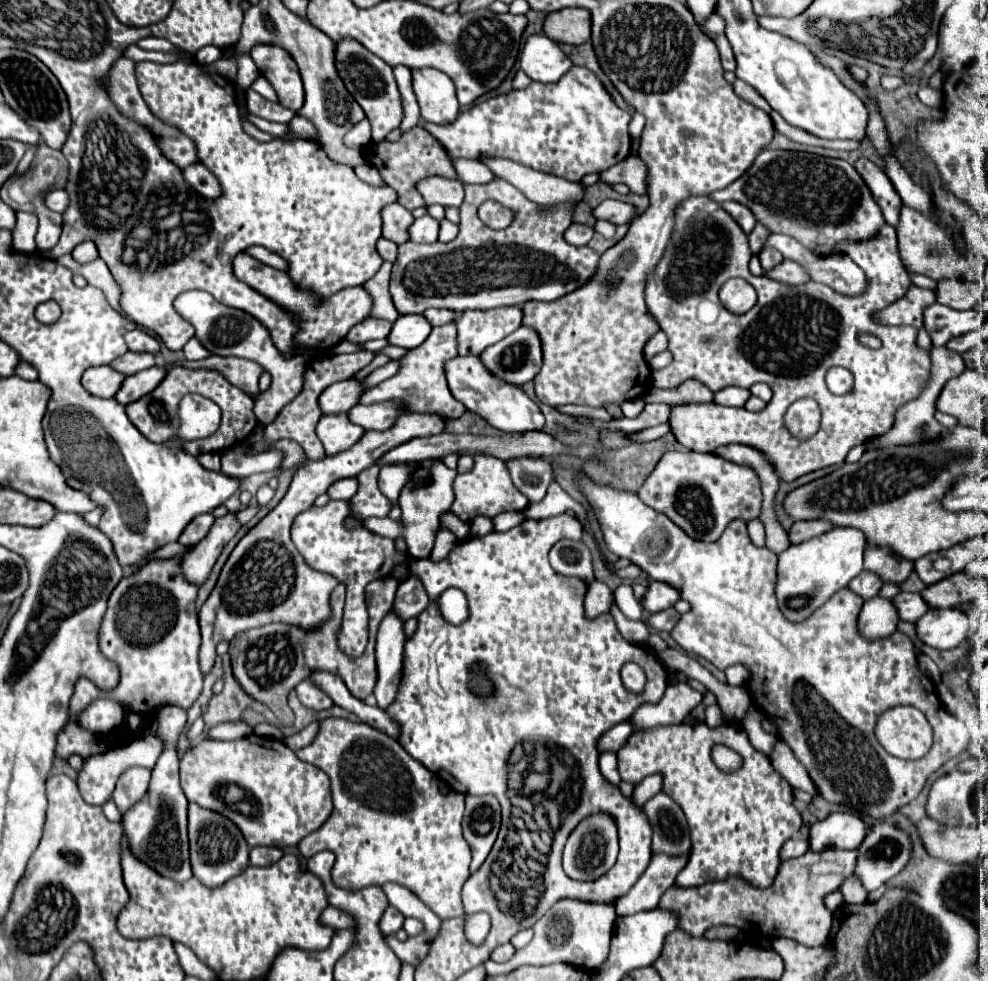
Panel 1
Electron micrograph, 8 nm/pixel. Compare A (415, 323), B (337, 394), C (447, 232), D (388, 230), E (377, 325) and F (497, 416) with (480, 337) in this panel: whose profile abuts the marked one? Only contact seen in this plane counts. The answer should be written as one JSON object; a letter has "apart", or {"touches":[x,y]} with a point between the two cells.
{"A":"apart","B":"apart","C":"apart","D":"apart","E":"apart","F":{"touches":[468,355]}}

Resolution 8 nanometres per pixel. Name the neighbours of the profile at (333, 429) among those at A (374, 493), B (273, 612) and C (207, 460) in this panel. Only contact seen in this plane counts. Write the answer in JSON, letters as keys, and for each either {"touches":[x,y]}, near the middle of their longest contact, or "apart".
{"A":"apart","B":{"touches":[347,448]},"C":"apart"}

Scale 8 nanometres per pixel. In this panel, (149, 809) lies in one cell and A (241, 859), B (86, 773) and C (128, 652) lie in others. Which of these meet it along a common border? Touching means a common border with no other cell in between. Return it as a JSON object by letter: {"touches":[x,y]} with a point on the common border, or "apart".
{"A":{"touches":[188,840]},"B":{"touches":[162,749]},"C":{"touches":[177,706]}}

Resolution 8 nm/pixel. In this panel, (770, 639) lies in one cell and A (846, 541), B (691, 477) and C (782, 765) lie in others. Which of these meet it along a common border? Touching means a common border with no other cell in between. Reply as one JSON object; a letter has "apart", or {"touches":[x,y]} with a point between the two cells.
{"A":{"touches":[779,607]},"B":{"touches":[680,526]},"C":{"touches":[800,762]}}

